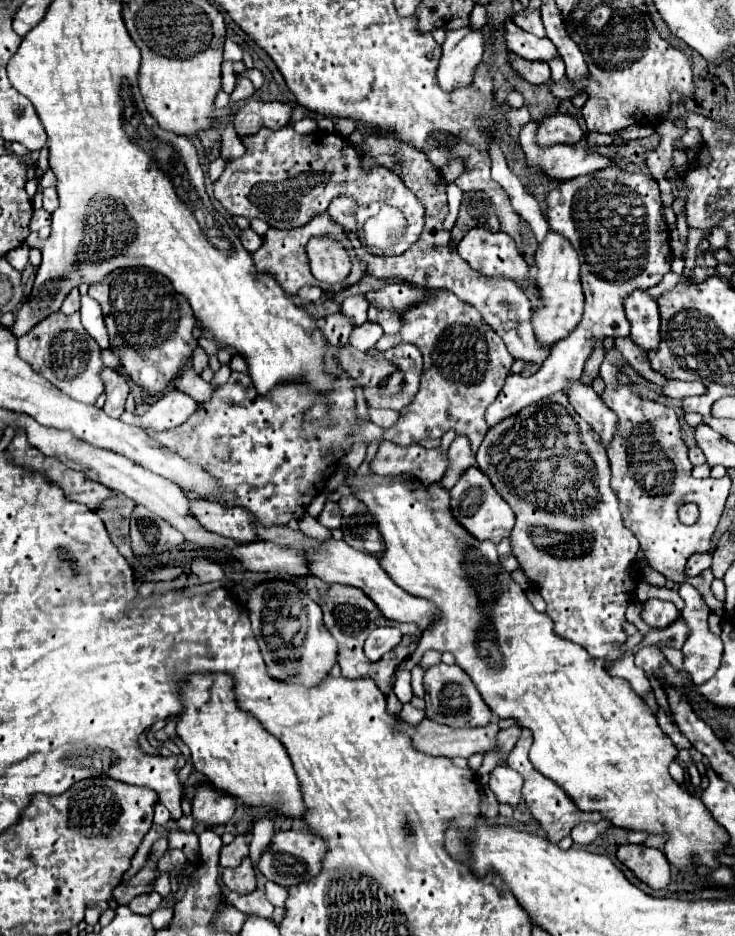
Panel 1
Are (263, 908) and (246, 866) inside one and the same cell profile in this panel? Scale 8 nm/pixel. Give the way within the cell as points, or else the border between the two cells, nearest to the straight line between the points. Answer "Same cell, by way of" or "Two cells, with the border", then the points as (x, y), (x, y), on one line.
Two cells, with the border (226, 889), (230, 889), (234, 892), (237, 892), (238, 894), (244, 895), (253, 892), (258, 886)

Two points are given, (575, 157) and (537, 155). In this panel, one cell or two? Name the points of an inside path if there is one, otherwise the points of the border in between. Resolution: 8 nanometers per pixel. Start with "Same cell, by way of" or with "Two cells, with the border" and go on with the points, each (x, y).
Same cell, by way of (557, 153)

